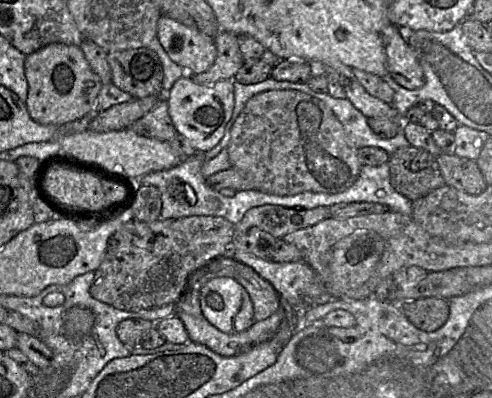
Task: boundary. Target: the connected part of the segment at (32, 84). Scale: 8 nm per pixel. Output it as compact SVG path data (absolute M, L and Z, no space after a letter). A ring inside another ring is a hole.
M51 43L26 56L24 74L28 83L25 106L33 121L41 125L61 126L93 112L102 87L81 48Z

